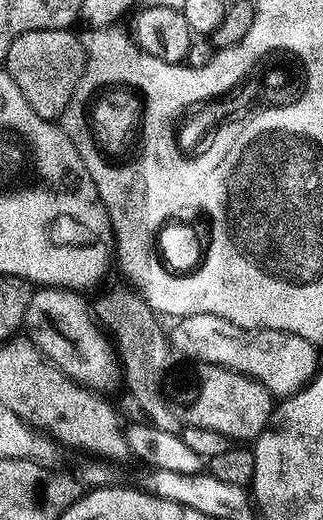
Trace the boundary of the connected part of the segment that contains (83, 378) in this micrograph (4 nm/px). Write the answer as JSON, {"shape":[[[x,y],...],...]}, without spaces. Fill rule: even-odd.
{"shape":[[[39,287],[32,294],[32,302],[28,302],[24,328],[46,359],[51,360],[65,376],[84,388],[106,394],[109,388],[117,384],[119,387],[122,369],[103,329],[88,307],[88,300],[86,304],[82,296],[85,295],[68,288]]]}

